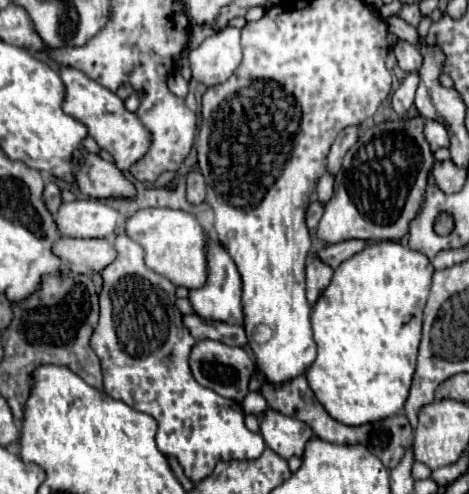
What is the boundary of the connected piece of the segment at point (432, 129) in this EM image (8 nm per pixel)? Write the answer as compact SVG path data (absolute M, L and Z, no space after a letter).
M426 121L424 135L428 135L428 143L430 143L432 151L438 151L440 147L450 147L450 135L442 123Z

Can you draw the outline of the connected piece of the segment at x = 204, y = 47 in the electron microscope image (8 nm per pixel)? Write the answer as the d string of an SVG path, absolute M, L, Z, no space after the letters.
M226 27L218 35L210 35L200 47L190 51L192 79L206 87L224 83L240 65L240 29Z

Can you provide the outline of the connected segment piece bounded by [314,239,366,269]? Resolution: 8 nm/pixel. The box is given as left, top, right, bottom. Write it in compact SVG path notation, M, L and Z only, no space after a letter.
M342 241L342 243L334 243L334 245L326 245L324 249L320 249L314 257L318 257L320 261L328 263L332 269L340 267L340 263L344 263L346 259L354 257L358 251L362 251L366 247L366 241Z

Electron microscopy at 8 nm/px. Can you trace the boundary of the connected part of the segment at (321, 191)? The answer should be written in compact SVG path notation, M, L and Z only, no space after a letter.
M326 171L326 173L320 177L320 181L318 181L318 201L320 201L322 205L326 205L326 203L330 201L330 197L332 197L332 185L334 185L334 177Z

